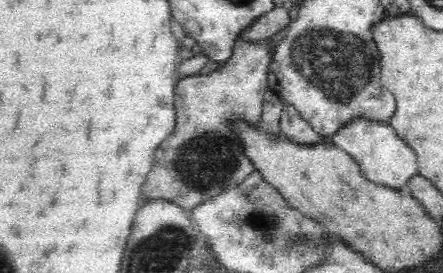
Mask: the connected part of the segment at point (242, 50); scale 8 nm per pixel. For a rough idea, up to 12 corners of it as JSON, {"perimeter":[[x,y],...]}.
{"perimeter":[[270,38],[180,77],[174,132],[139,204],[189,212],[256,170],[233,121],[260,128]]}

